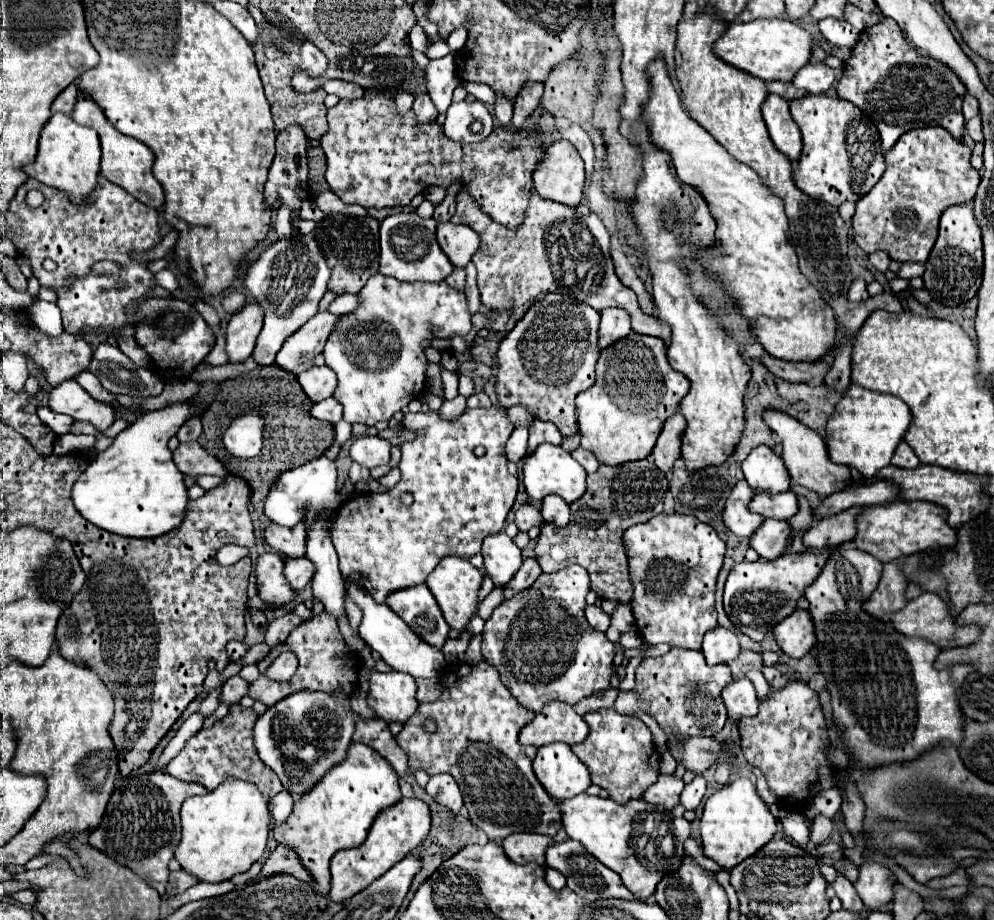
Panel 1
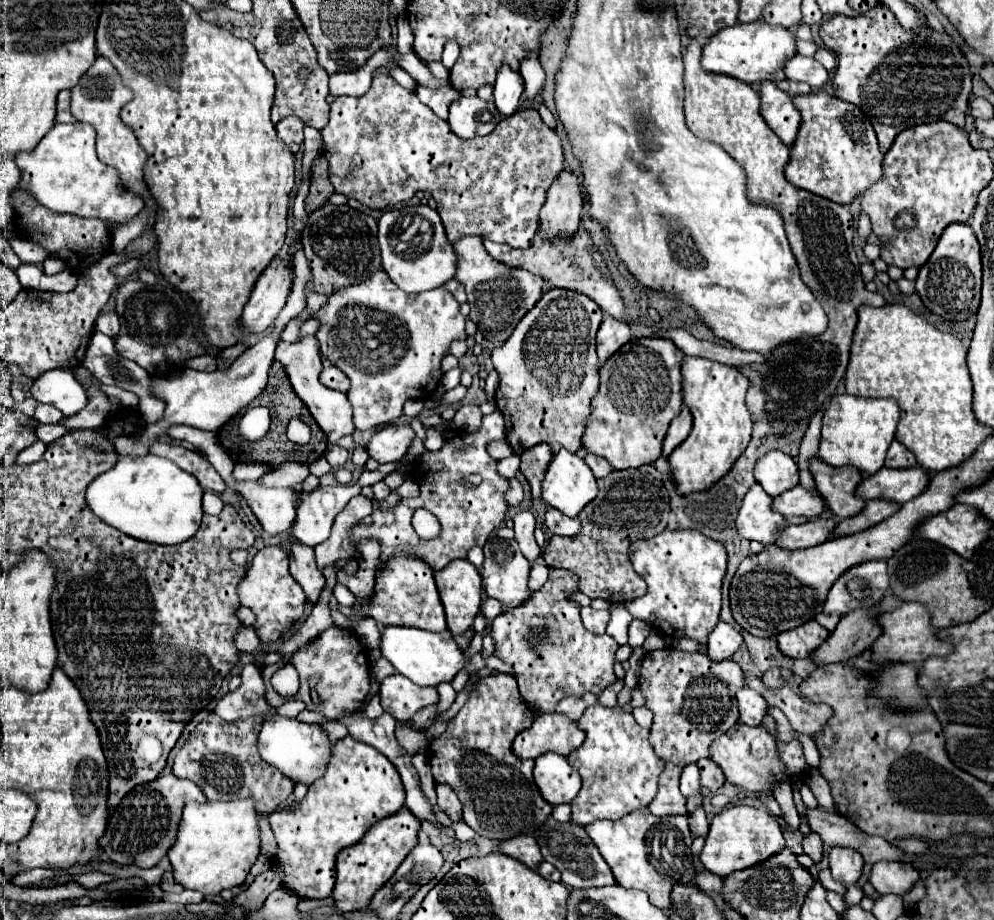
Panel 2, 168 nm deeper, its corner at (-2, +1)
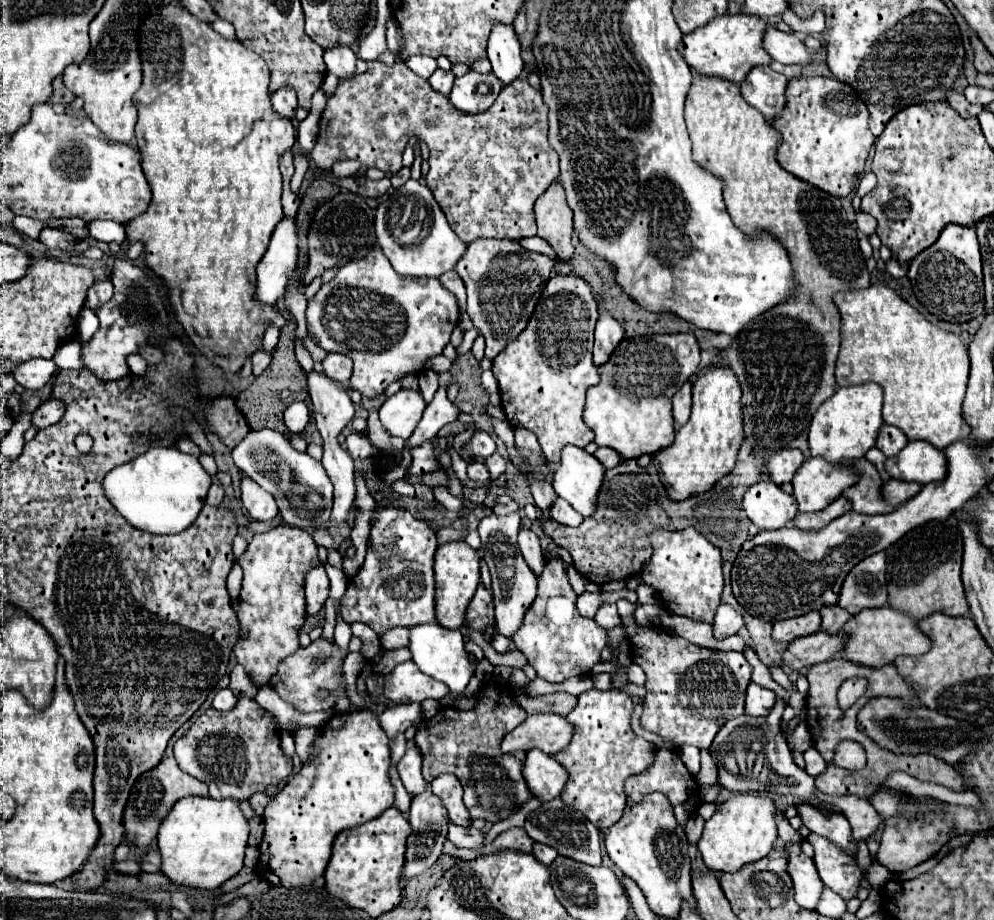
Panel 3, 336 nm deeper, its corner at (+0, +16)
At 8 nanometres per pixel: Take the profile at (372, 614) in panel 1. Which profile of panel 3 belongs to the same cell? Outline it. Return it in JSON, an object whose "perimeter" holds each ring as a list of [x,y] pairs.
{"perimeter":[[[432,622],[432,624],[418,624],[418,626],[410,626],[408,628],[408,650],[412,654],[412,662],[428,676],[444,682],[450,688],[450,694],[454,698],[462,698],[470,676],[474,674],[474,664],[470,664],[468,654],[464,650],[464,640],[460,630],[448,630],[442,628],[440,624]]]}

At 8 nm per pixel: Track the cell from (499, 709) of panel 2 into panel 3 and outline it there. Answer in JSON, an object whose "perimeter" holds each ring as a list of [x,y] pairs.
{"perimeter":[[[480,692],[472,710],[442,706],[434,718],[422,720],[416,732],[416,748],[422,754],[422,774],[432,782],[440,774],[452,772],[464,786],[464,804],[472,820],[482,818],[488,824],[500,822],[522,808],[532,792],[522,776],[526,752],[504,754],[500,742],[506,732],[524,722],[526,712],[514,704],[514,692]]]}

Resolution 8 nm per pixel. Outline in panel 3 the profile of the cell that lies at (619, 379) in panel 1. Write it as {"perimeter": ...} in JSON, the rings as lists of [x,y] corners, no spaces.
{"perimeter":[[[650,334],[638,338],[624,338],[610,354],[610,360],[600,368],[600,382],[586,392],[584,422],[594,432],[598,446],[616,450],[622,458],[638,458],[642,454],[656,454],[674,442],[672,396],[700,370],[700,348],[694,334]]]}

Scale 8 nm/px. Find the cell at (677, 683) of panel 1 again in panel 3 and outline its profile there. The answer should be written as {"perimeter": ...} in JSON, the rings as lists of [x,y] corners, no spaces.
{"perimeter":[[[620,598],[616,606],[632,644],[632,660],[646,672],[642,730],[658,734],[672,746],[692,744],[700,750],[710,748],[722,724],[744,714],[744,696],[752,674],[744,654],[700,648],[664,628],[640,628],[634,624],[634,604]]]}

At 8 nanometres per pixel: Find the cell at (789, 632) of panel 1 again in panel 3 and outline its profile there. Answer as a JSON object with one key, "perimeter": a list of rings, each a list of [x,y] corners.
{"perimeter":[[[810,612],[806,616],[798,616],[798,618],[788,618],[788,620],[780,620],[774,624],[774,632],[772,638],[776,642],[794,642],[796,638],[814,634],[820,630],[822,618],[820,612]]]}

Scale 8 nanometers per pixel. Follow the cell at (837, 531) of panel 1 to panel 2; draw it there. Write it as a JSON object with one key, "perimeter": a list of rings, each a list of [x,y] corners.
{"perimeter":[[[872,499],[868,501],[866,509],[860,513],[860,515],[854,515],[854,517],[848,517],[848,519],[842,519],[836,527],[836,537],[838,535],[852,535],[852,533],[858,533],[858,531],[864,531],[884,519],[888,519],[890,515],[894,515],[896,511],[900,509],[898,503],[894,501],[886,501],[886,499]]]}

